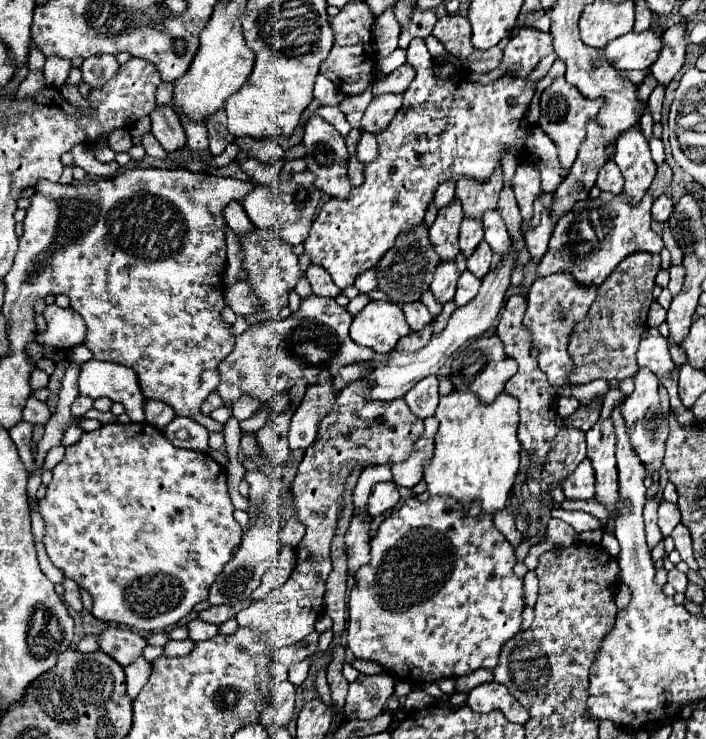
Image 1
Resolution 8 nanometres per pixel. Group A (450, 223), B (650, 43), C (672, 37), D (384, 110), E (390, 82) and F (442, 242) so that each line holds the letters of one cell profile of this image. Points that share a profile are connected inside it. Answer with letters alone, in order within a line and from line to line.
A F
B
C
D
E

